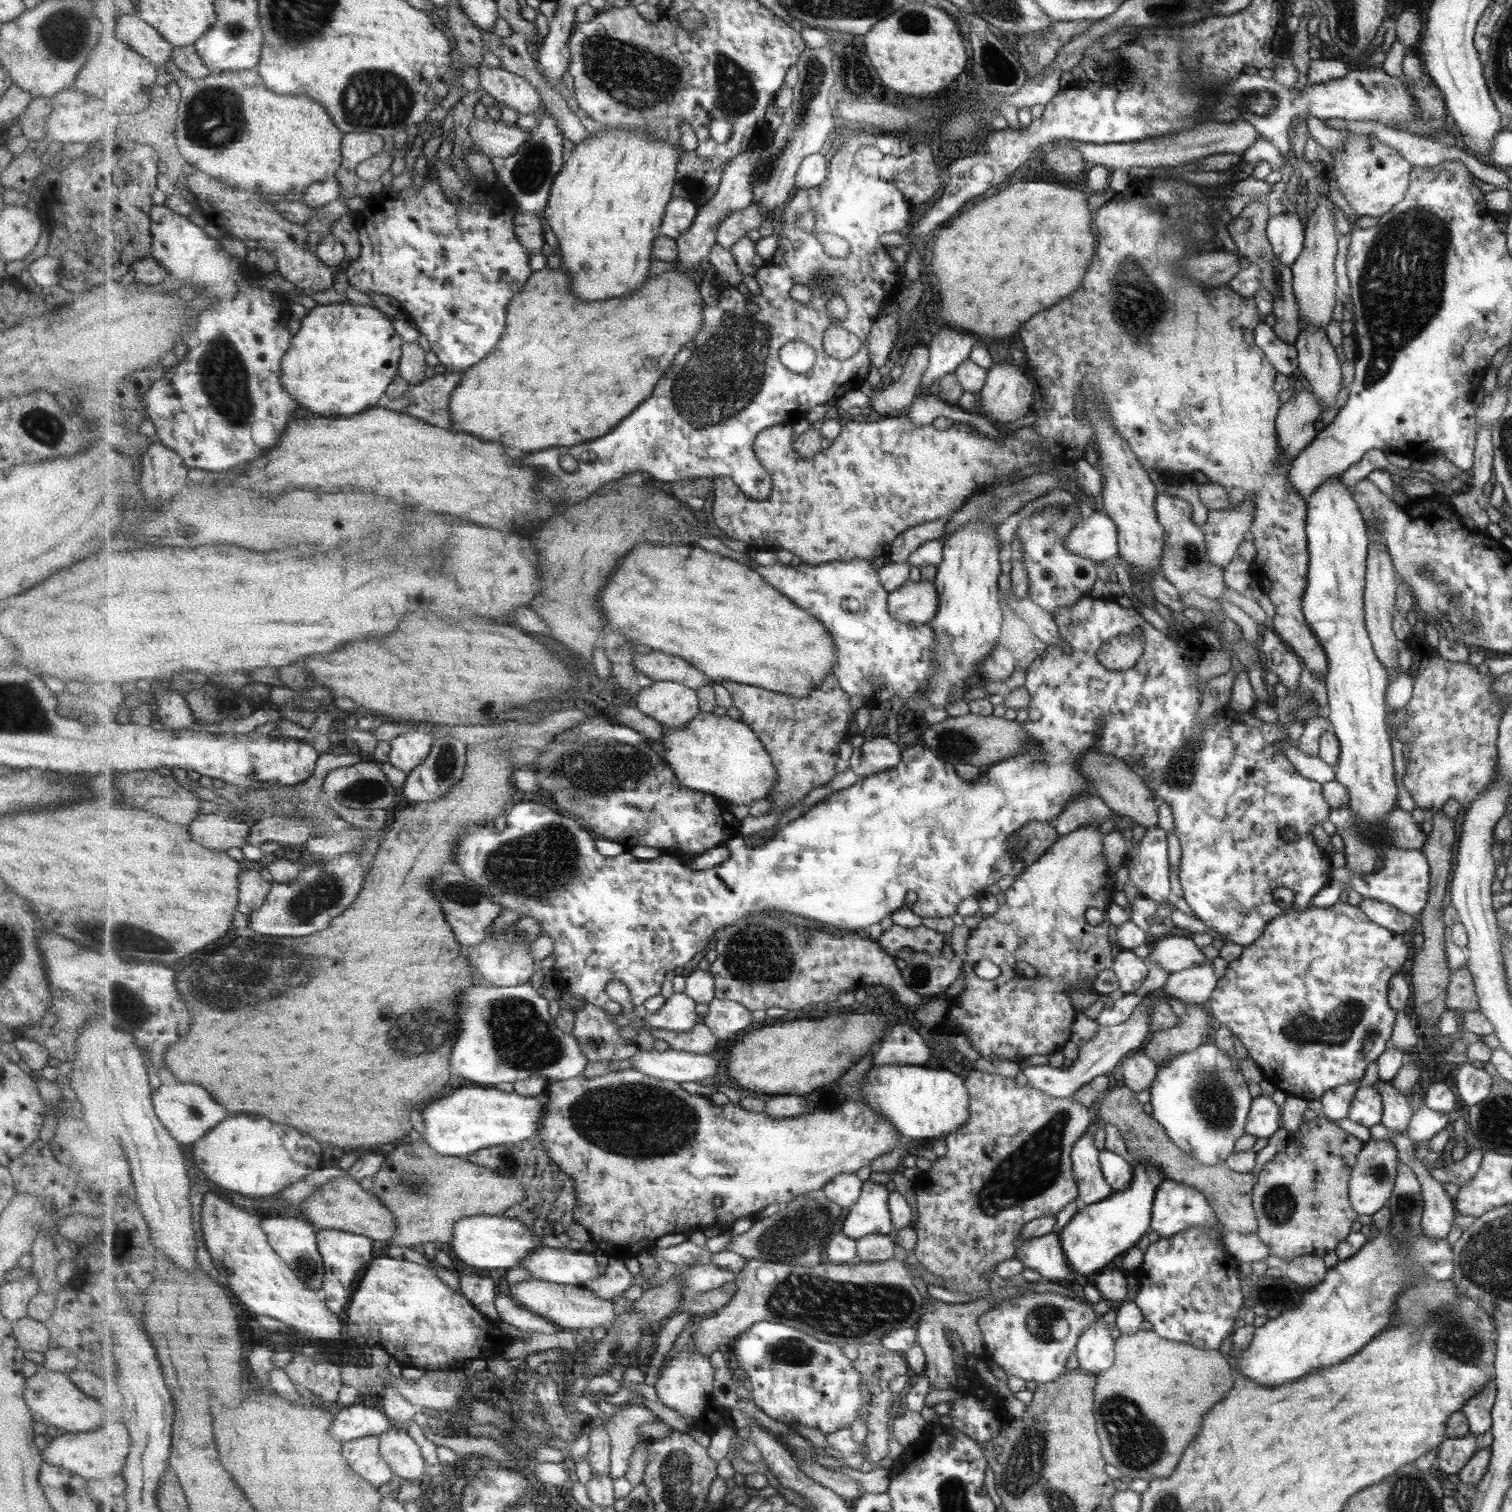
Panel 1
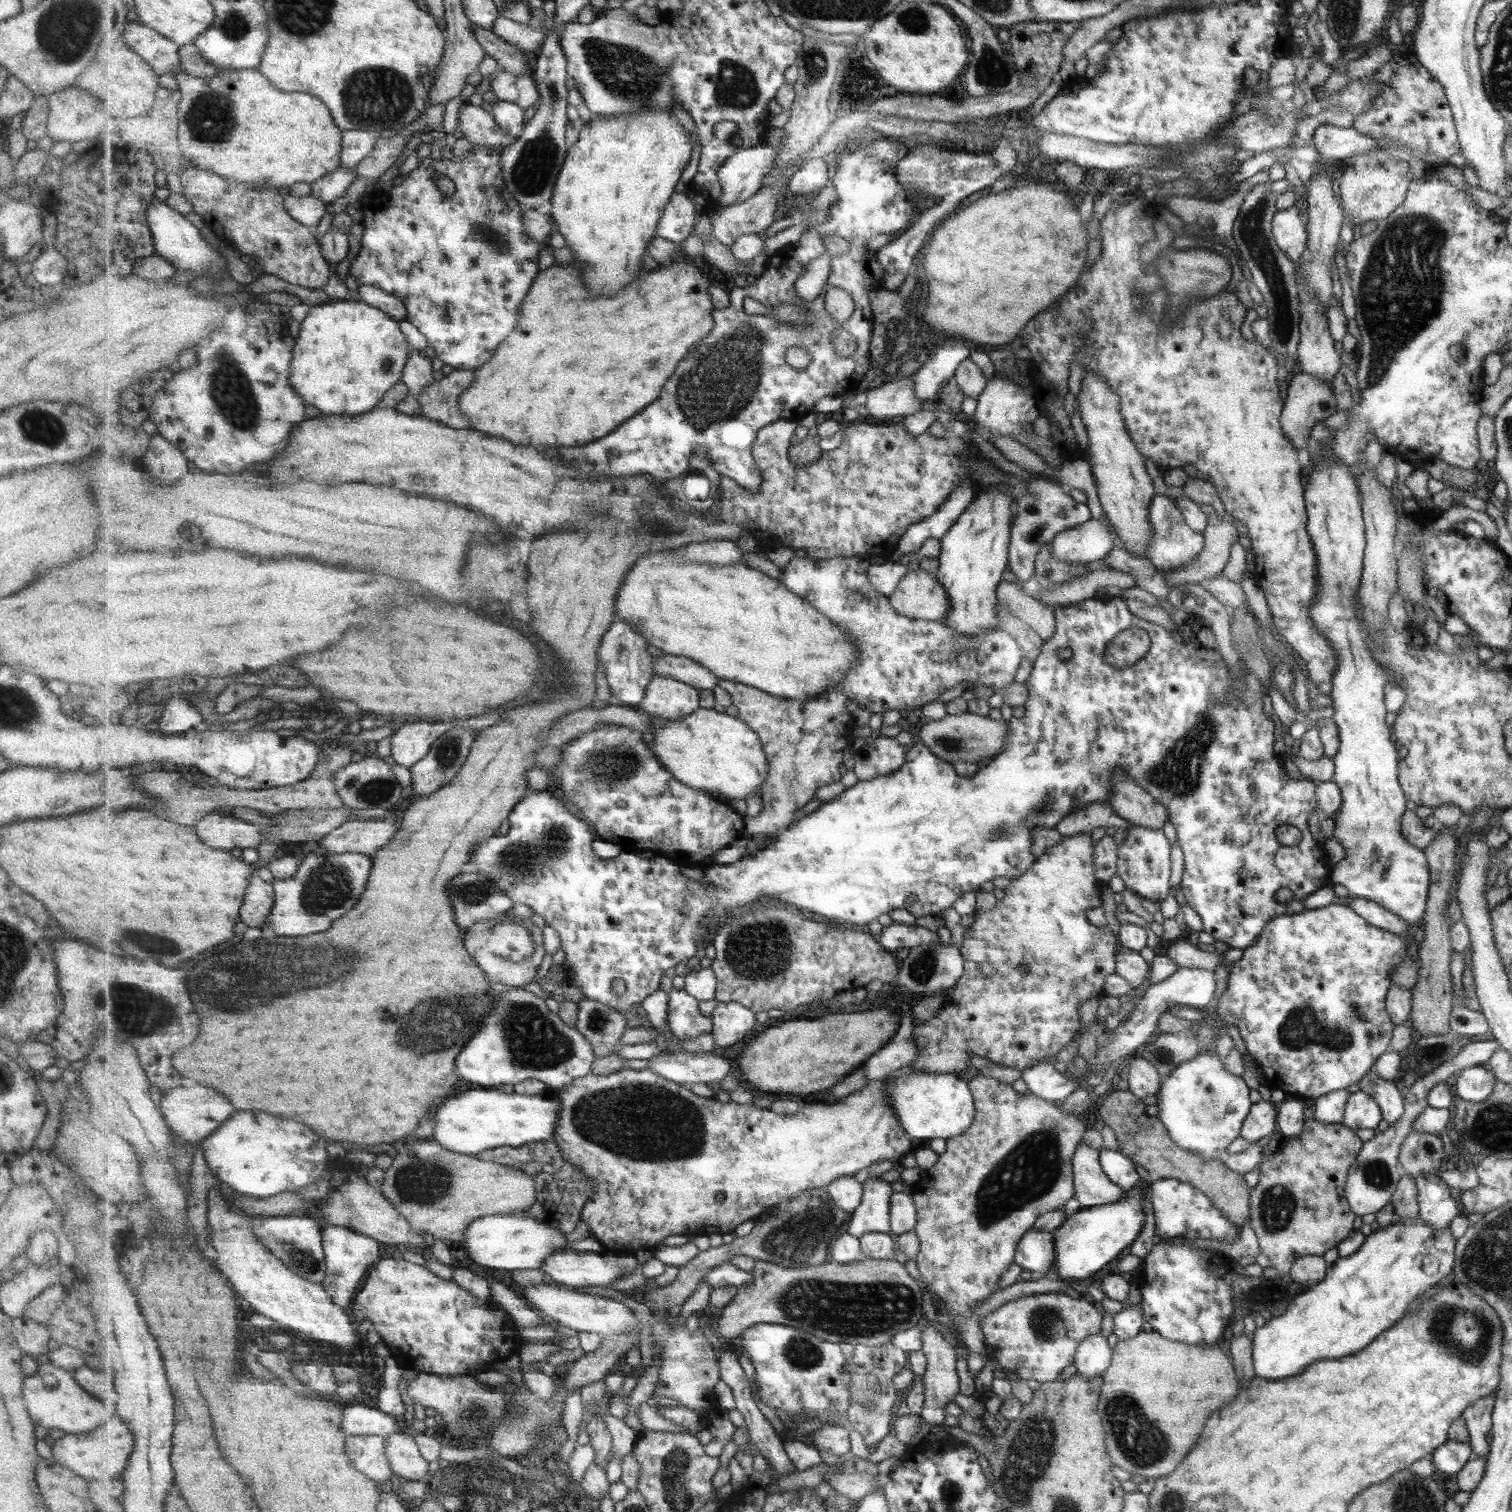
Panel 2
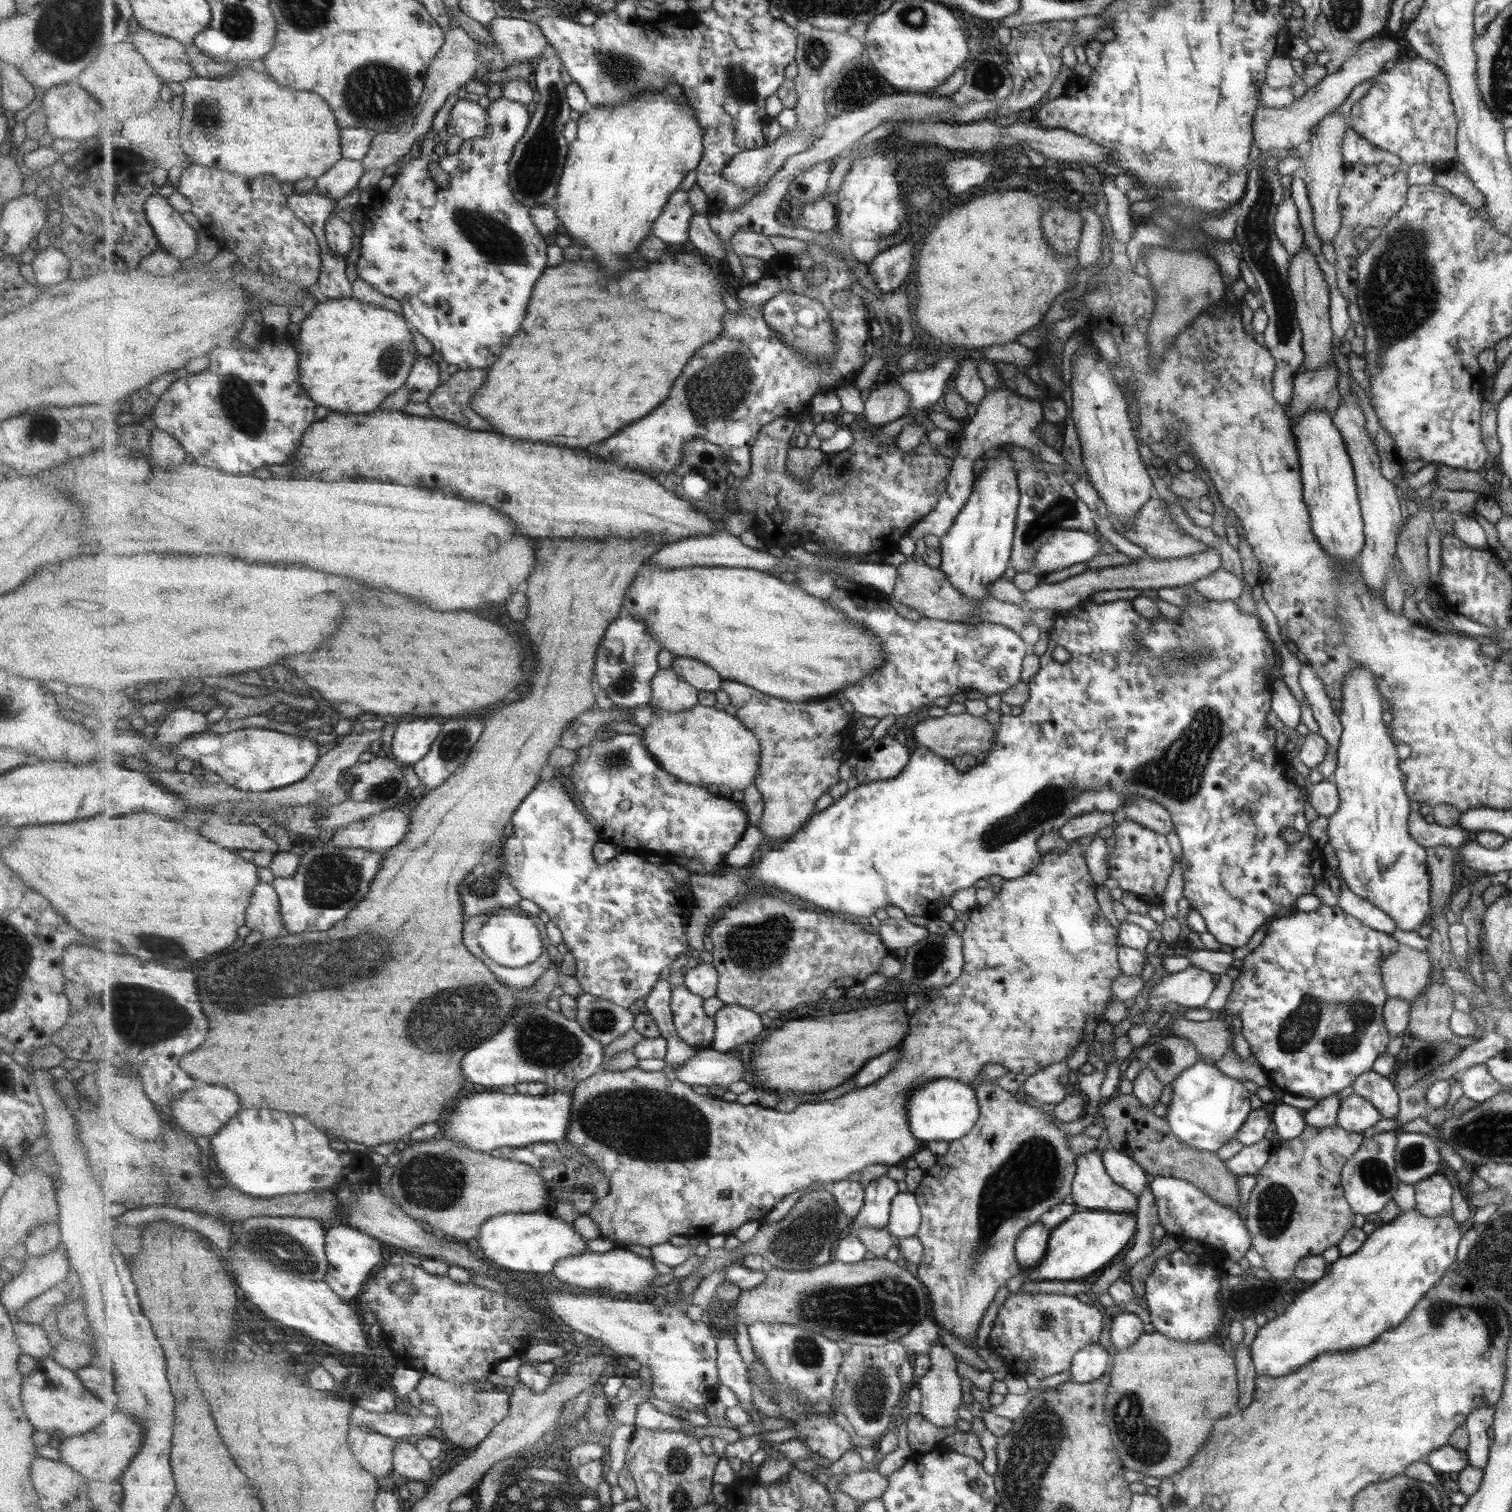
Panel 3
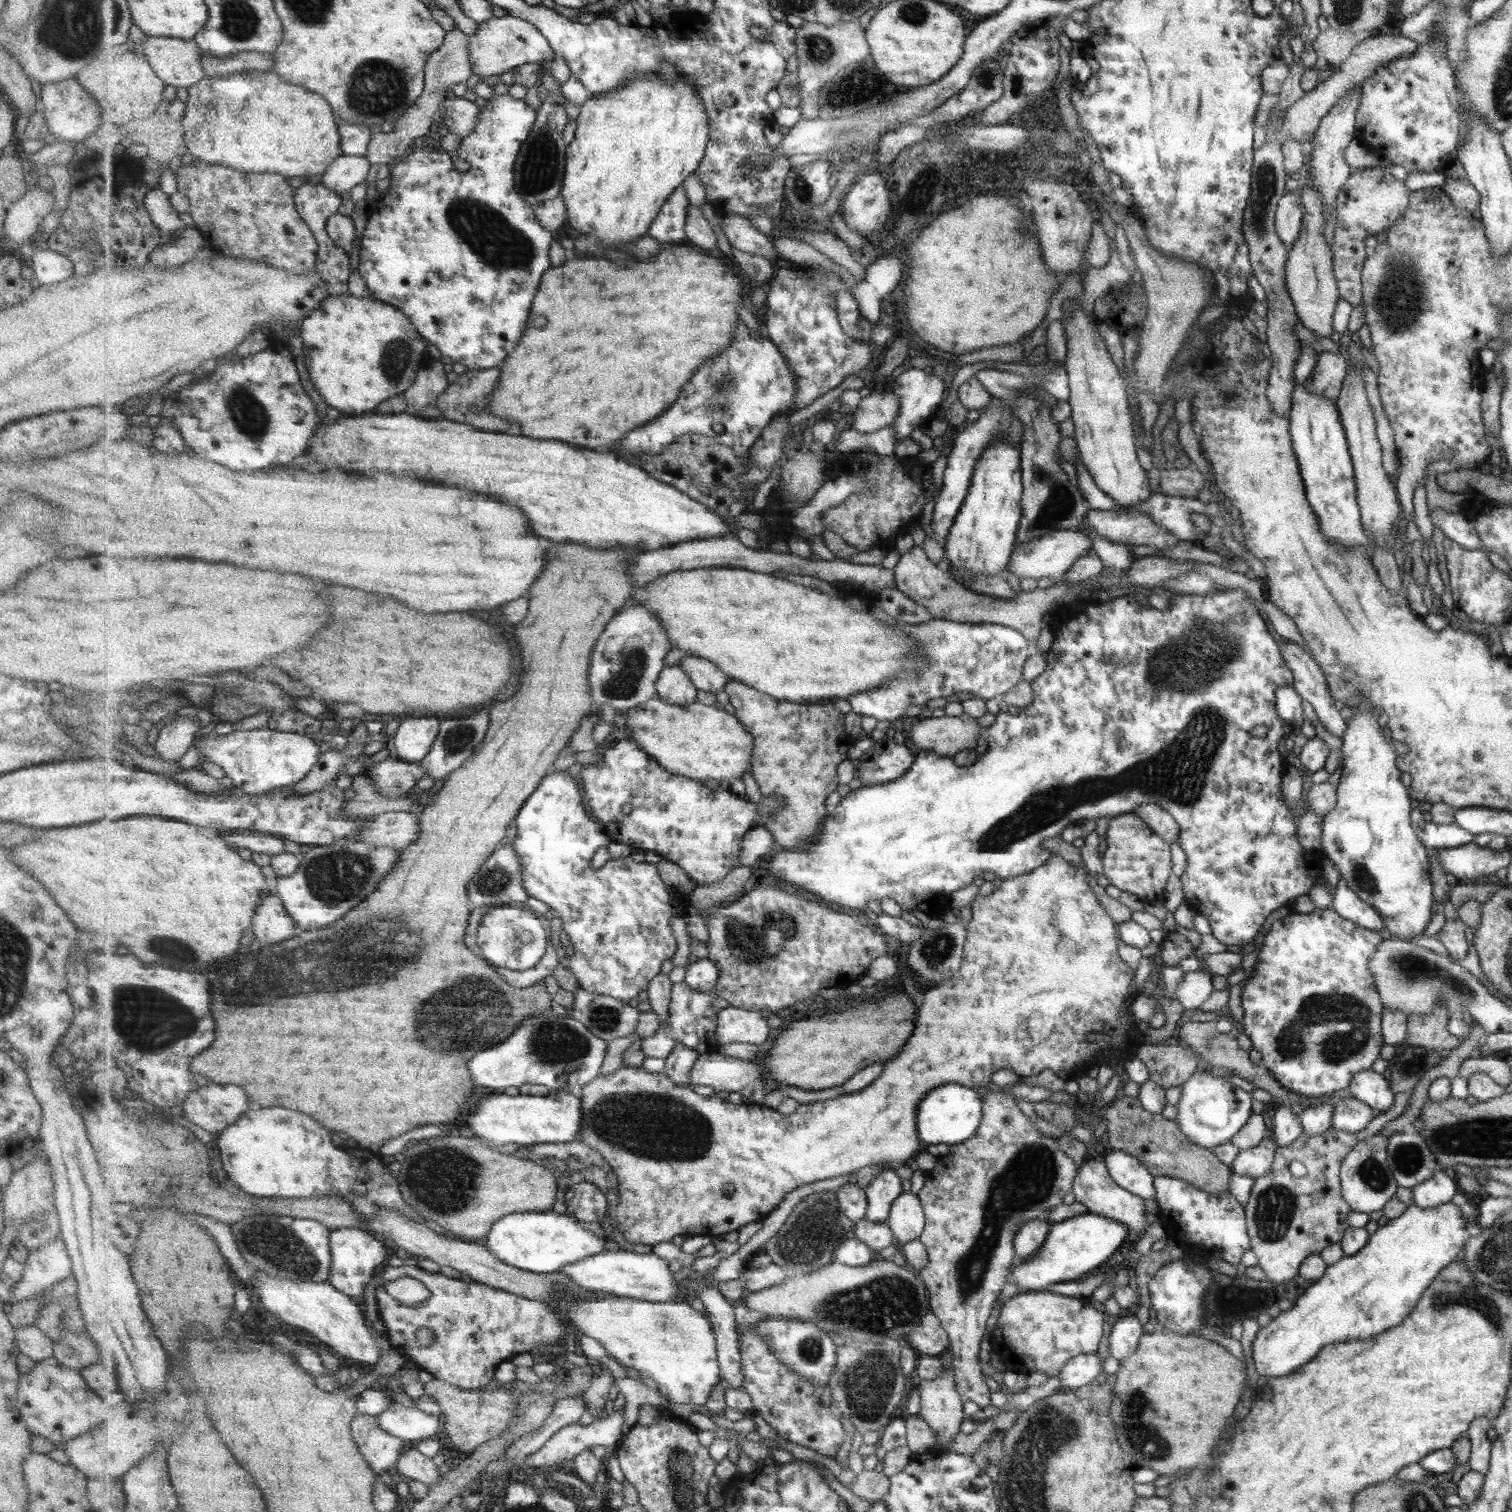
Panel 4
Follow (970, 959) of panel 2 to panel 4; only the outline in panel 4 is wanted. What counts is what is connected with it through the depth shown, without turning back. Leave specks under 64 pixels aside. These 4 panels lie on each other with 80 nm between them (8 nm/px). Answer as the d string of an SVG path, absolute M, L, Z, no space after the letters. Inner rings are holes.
M1050 855L1041 866L1031 870L1030 873L1002 879L997 890L993 890L989 895L981 896L977 893L970 902L970 908L971 920L965 926L966 935L962 944L960 969L949 980L944 980L941 984L935 985L920 995L917 1014L914 1018L914 1030L910 1034L907 1045L895 1058L885 1064L883 1074L871 1086L867 1086L867 1089L855 1094L844 1094L832 1099L805 1104L795 1114L781 1115L776 1109L767 1108L759 1102L729 1104L727 1099L713 1097L713 1095L701 1096L690 1086L675 1084L663 1072L645 1072L642 1067L622 1066L614 1074L605 1077L600 1075L597 1080L585 1086L580 1096L583 1102L583 1130L579 1133L579 1139L602 1154L613 1167L614 1173L617 1174L617 1181L619 1181L618 1203L616 1205L609 1204L606 1217L620 1229L624 1239L633 1245L643 1244L654 1247L662 1242L671 1242L671 1238L677 1235L683 1237L695 1235L709 1235L711 1238L721 1237L727 1232L738 1231L741 1226L745 1226L749 1222L759 1222L761 1214L768 1216L785 1200L787 1194L805 1185L845 1177L862 1168L884 1164L884 1162L892 1164L893 1168L908 1164L923 1149L923 1145L918 1139L918 1128L915 1127L919 1101L931 1090L935 1090L935 1086L957 1084L970 1087L971 1090L985 1092L987 1091L987 1084L989 1084L989 1076L997 1068L1011 1070L1017 1077L1035 1076L1046 1068L1055 1075L1064 1070L1066 1074L1068 1072L1068 1078L1075 1079L1079 1074L1085 1075L1086 1069L1091 1065L1111 1066L1110 1061L1112 1059L1124 1064L1136 1058L1135 1050L1139 1050L1139 1046L1143 1046L1144 1042L1142 1032L1131 1023L1133 1016L1128 1011L1128 1000L1133 996L1129 991L1129 982L1133 977L1133 970L1122 961L1118 954L1117 924L1106 913L1106 910L1098 902L1097 896L1090 890L1089 879L1087 879L1085 870L1062 858ZM1088 1032L1100 1032L1103 1034L1103 1039L1097 1037L1094 1043L1087 1044L1085 1034ZM729 1184L735 1188L733 1194L725 1192L725 1186L729 1186Z

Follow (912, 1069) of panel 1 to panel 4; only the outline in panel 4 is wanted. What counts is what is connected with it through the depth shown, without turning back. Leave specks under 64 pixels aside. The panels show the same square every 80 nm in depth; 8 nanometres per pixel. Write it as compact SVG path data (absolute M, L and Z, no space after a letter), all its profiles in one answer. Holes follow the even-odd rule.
M957 1084L935 1086L935 1090L923 1096L918 1106L915 1127L923 1147L929 1144L954 1145L973 1137L982 1120L982 1104L977 1092L970 1087Z

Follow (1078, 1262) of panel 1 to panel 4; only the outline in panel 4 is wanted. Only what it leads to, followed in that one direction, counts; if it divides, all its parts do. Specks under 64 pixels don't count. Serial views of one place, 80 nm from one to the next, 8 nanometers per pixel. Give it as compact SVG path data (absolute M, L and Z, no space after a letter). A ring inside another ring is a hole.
M1085 1213L1050 1227L1040 1249L1029 1258L1017 1263L1011 1271L1012 1282L1019 1292L1045 1291L1049 1285L1055 1283L1083 1280L1087 1272L1103 1264L1125 1240L1127 1227L1112 1218L1103 1215Z

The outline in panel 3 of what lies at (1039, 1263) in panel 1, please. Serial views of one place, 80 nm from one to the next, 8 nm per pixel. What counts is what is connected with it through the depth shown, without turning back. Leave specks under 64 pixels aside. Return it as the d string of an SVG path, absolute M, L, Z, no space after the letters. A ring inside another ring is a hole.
M1039 1221L1027 1225L1015 1242L1015 1258L1021 1268L1035 1268L1045 1256L1050 1230Z

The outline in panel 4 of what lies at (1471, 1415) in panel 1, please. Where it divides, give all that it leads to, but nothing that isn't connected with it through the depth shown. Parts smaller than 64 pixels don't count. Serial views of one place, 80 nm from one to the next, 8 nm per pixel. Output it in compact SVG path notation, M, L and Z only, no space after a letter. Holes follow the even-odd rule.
M1477 1417L1465 1431L1470 1440L1470 1453L1466 1462L1469 1464L1470 1470L1474 1470L1483 1476L1488 1472L1487 1460L1490 1460L1489 1444L1491 1442L1485 1436L1489 1426L1492 1426L1489 1421L1488 1418Z

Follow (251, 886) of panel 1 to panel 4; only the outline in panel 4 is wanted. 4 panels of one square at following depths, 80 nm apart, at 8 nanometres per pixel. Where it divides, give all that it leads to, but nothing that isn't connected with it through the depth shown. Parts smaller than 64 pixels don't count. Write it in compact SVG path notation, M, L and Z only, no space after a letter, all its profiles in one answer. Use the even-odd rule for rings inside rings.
M274 889L263 893L255 909L253 932L263 944L274 945L293 938L298 933L294 918L287 912L280 895Z

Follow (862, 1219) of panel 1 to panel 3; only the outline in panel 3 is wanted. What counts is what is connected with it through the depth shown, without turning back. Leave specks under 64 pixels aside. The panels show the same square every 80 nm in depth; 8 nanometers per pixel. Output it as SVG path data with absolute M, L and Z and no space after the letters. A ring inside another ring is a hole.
M883 1176L871 1182L865 1193L862 1211L854 1218L853 1232L860 1228L886 1228L890 1224L892 1200L900 1194L897 1182Z

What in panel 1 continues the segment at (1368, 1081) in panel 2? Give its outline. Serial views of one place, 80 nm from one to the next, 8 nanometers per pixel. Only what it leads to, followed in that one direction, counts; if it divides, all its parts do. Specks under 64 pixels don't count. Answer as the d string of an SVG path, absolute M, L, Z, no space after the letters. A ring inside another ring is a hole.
M1379 1081L1372 1084L1382 1098L1382 1116L1380 1124L1394 1133L1406 1134L1409 1118L1411 1118L1411 1107L1405 1106L1405 1096L1401 1096L1390 1082Z

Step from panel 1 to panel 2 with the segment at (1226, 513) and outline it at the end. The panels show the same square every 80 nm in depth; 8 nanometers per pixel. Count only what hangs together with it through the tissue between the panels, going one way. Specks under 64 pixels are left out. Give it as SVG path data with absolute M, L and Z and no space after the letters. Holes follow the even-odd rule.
M1208 505L1200 508L1206 516L1206 525L1201 532L1204 538L1201 552L1187 565L1175 567L1169 573L1155 568L1169 586L1199 584L1215 579L1227 563L1231 545L1238 540L1238 532L1227 515L1217 516L1214 508Z

